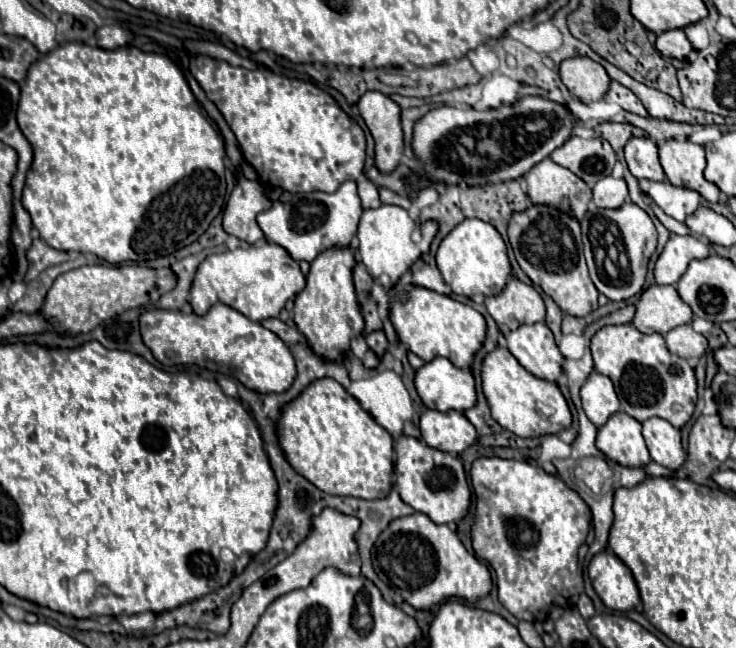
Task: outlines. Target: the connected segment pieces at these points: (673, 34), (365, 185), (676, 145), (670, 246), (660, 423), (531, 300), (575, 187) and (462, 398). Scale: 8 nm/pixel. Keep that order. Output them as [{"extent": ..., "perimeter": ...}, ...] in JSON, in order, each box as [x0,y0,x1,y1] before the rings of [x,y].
[{"extent":[655,30,693,60],"perimeter":[[[683,30],[663,32],[659,36],[659,40],[655,42],[655,48],[659,48],[659,52],[665,58],[677,58],[677,60],[685,60],[693,52],[693,46]]]},{"extent":[359,182,381,208],"perimeter":[[[361,182],[359,184],[359,198],[361,198],[361,204],[363,208],[379,208],[381,206],[381,200],[379,200],[379,192],[377,188],[371,184],[371,182]]]},{"extent":[659,140,719,204],"perimeter":[[[667,140],[659,146],[659,158],[671,184],[677,188],[691,188],[711,204],[719,202],[719,188],[703,178],[705,152],[701,146],[687,140]]]},{"extent":[655,234,711,286],"perimeter":[[[671,234],[665,250],[655,264],[655,282],[675,286],[683,276],[691,260],[705,260],[711,254],[709,244],[697,236],[677,236]]]},{"extent":[643,418,687,470],"perimeter":[[[663,418],[645,420],[643,438],[647,442],[653,462],[657,462],[669,470],[679,470],[685,464],[687,454],[681,444],[681,434],[667,420],[663,420]]]},{"extent":[485,276,545,336],"perimeter":[[[515,276],[507,282],[505,290],[499,296],[485,298],[485,306],[505,336],[517,326],[543,322],[545,316],[541,294]]]},{"extent":[527,158,591,220],"perimeter":[[[551,158],[535,164],[527,174],[527,194],[533,204],[551,206],[559,212],[583,220],[591,204],[591,188],[571,170],[555,164]]]},{"extent":[415,358,477,412],"perimeter":[[[435,358],[417,370],[415,388],[431,410],[465,412],[477,404],[471,370],[457,368],[447,358]]]}]

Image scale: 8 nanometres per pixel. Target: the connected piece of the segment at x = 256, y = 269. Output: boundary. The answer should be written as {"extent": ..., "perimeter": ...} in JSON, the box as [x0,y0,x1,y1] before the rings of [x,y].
{"extent":[189,241,305,322],"perimeter":[[[239,241],[237,250],[221,252],[207,256],[197,272],[195,280],[191,284],[189,292],[189,304],[197,316],[203,316],[213,304],[221,302],[235,310],[239,310],[243,316],[247,316],[253,322],[263,322],[267,318],[279,316],[281,308],[289,298],[299,294],[305,288],[305,276],[299,270],[299,264],[277,244],[273,242],[261,242],[261,244],[248,244]]]}

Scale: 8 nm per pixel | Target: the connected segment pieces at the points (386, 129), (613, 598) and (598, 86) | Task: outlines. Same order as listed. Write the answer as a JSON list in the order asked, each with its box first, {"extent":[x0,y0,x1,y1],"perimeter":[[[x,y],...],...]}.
[{"extent":[359,92,403,174],"perimeter":[[[367,92],[359,100],[359,114],[375,140],[375,168],[391,174],[403,158],[403,130],[399,106],[381,92]]]},{"extent":[587,550,641,612],"perimeter":[[[611,550],[595,554],[587,572],[595,592],[607,608],[627,612],[641,604],[639,588],[631,570]]]},{"extent":[559,58,611,102],"perimeter":[[[569,58],[559,64],[561,82],[567,86],[569,94],[581,102],[599,102],[609,92],[611,78],[605,68],[589,58]]]}]

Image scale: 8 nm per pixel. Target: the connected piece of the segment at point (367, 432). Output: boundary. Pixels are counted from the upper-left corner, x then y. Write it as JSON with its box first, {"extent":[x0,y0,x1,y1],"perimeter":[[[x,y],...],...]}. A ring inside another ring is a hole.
{"extent":[279,378,393,500],"perimeter":[[[333,378],[315,380],[283,408],[279,442],[289,464],[327,494],[377,500],[391,492],[393,438]]]}

